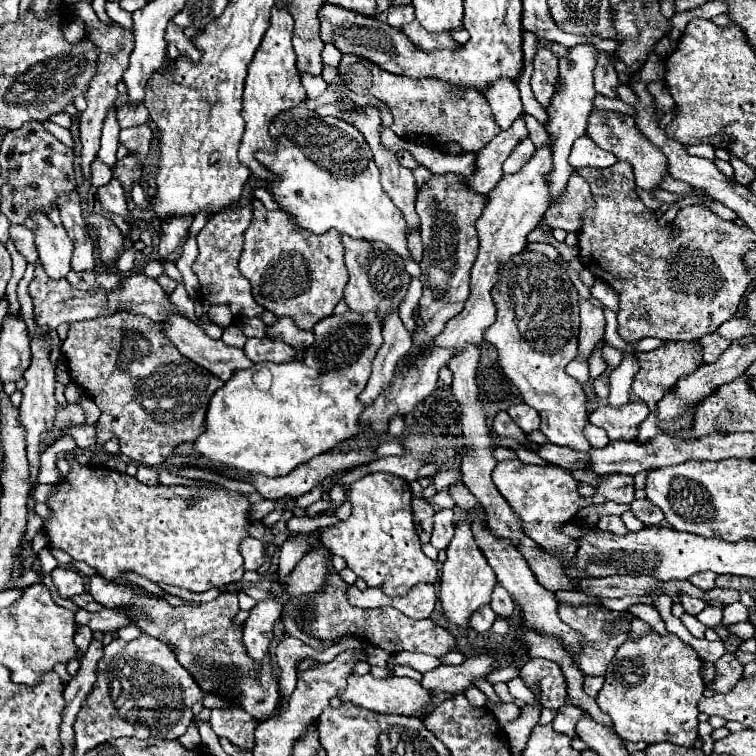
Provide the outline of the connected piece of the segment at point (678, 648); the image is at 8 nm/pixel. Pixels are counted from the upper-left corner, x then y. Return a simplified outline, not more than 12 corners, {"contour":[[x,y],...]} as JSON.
{"contour":[[675,634],[619,646],[597,706],[627,742],[697,740],[705,682]]}

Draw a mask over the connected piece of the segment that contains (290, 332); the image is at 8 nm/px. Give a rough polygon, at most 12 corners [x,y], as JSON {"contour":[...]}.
{"contour":[[291,318],[269,326],[269,338],[293,348],[313,344],[313,330],[303,330]]}

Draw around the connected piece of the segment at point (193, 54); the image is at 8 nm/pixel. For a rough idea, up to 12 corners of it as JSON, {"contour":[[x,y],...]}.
{"contour":[[173,20],[167,24],[167,42],[193,62],[201,58],[199,50]]}

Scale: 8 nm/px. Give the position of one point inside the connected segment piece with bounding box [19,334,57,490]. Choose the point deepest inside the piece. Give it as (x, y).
(37, 412)

